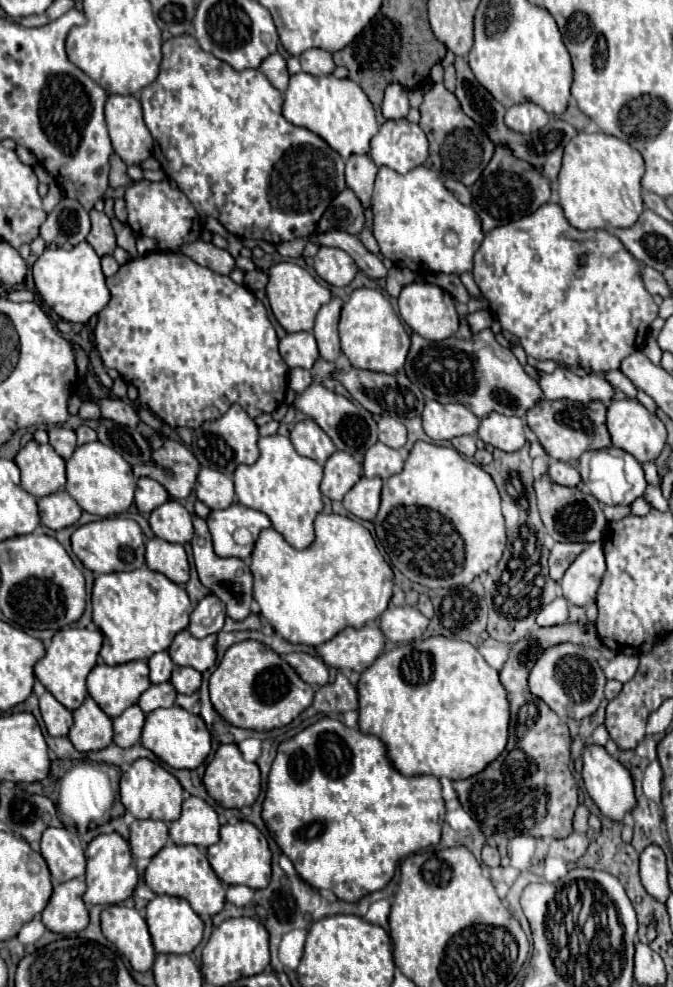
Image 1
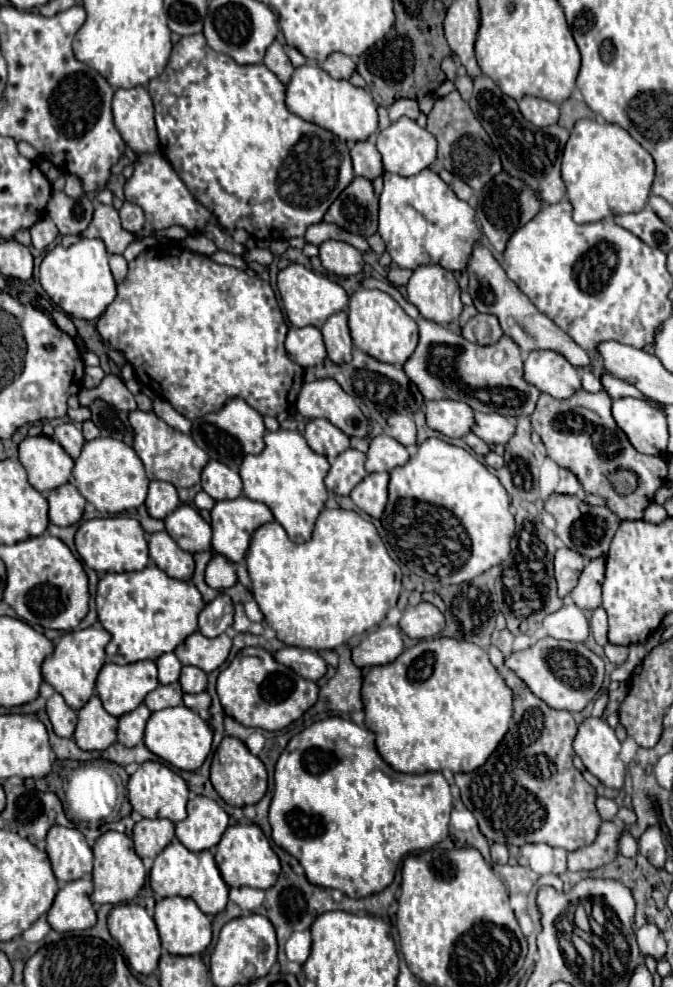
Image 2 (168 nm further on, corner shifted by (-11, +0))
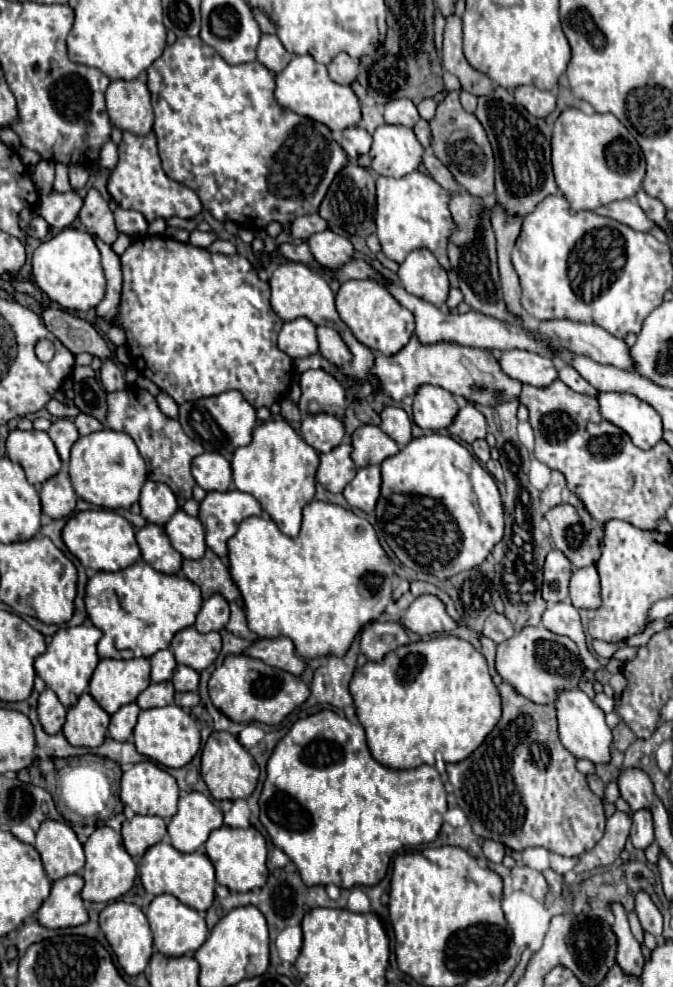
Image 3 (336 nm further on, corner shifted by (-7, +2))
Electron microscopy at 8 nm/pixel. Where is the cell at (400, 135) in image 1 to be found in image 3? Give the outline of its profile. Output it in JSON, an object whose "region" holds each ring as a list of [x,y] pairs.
{"region":[[[384,124],[374,132],[370,166],[376,174],[402,178],[420,166],[422,152],[424,148],[410,128]]]}

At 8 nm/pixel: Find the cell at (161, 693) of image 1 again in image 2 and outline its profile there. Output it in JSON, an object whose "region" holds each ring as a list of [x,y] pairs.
{"region":[[[178,682],[168,684],[168,686],[160,684],[156,690],[152,690],[146,696],[144,704],[152,712],[156,712],[156,710],[164,710],[164,708],[170,708],[170,706],[180,706],[182,704],[182,696],[184,696],[184,692],[182,692],[182,688],[180,688]]]}

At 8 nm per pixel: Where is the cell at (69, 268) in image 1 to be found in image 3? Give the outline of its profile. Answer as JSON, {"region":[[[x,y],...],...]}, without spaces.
{"region":[[[66,228],[52,240],[46,240],[36,248],[32,256],[32,276],[40,290],[46,292],[48,298],[58,302],[64,310],[86,312],[94,308],[106,292],[106,278],[100,264],[100,252],[92,236],[76,228]]]}

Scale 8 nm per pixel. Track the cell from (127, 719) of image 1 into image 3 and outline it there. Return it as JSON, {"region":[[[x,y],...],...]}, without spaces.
{"region":[[[132,702],[132,704],[126,704],[122,706],[116,714],[110,716],[110,726],[108,726],[108,736],[118,740],[118,742],[124,742],[132,736],[132,730],[136,726],[136,720],[138,720],[138,704]]]}

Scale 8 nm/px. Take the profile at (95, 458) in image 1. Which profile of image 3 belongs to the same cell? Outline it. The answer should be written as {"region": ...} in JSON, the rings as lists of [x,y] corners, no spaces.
{"region":[[[104,428],[100,432],[80,436],[74,442],[70,456],[70,480],[74,482],[76,494],[90,504],[108,510],[130,508],[138,502],[142,484],[146,482],[146,464],[134,440],[126,432]]]}

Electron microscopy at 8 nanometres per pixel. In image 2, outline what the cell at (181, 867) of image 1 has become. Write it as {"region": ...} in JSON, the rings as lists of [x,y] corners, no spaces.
{"region":[[[172,840],[154,860],[154,866],[150,870],[150,886],[152,890],[166,898],[166,896],[184,896],[184,898],[192,898],[198,908],[206,914],[220,914],[226,904],[228,904],[228,886],[222,880],[222,874],[216,866],[216,860],[212,856],[210,850],[202,850],[202,852],[192,852],[188,848],[184,848],[178,840]]]}

